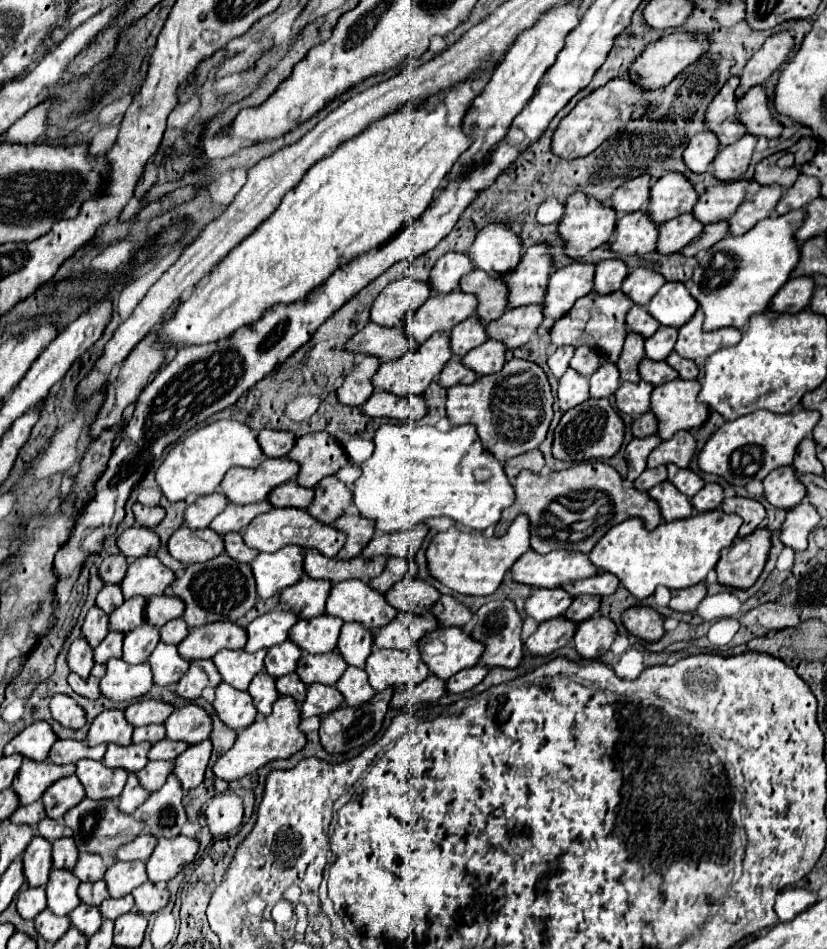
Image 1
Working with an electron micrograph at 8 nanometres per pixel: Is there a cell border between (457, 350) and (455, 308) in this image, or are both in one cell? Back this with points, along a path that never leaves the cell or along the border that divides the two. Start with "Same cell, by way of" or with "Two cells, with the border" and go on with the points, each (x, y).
Two cells, with the border (448, 334), (452, 331), (452, 328), (455, 328), (458, 324), (460, 324), (460, 322), (463, 322), (464, 320), (470, 318), (470, 316), (475, 315)

